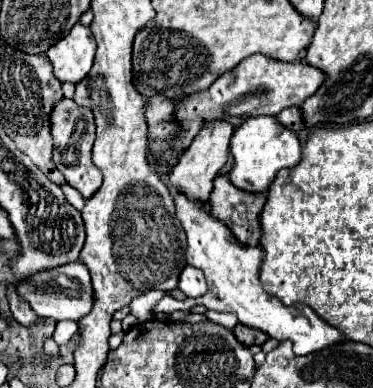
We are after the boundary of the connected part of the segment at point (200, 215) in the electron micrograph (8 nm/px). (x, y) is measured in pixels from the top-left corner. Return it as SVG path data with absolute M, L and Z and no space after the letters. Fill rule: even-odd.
M171 190L175 208L177 208L177 218L181 220L181 226L187 234L187 262L195 268L201 268L207 280L207 292L198 298L186 298L183 301L166 295L153 309L155 314L175 311L187 311L196 305L203 305L209 310L217 312L229 312L239 318L241 324L263 330L275 340L291 340L293 342L293 352L303 356L317 352L321 348L327 348L335 342L343 340L343 334L329 326L325 320L321 320L309 306L305 304L295 304L295 306L285 306L279 298L269 296L259 282L259 266L263 258L263 250L259 246L245 246L239 240L235 240L233 232L215 216L211 216L209 204L197 202L187 198L183 192Z

